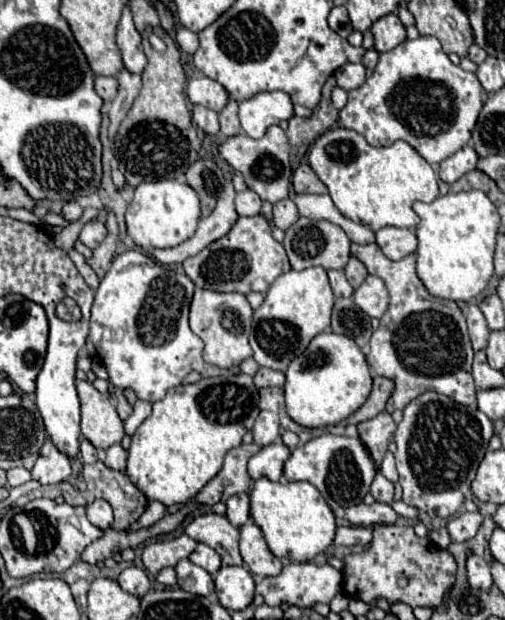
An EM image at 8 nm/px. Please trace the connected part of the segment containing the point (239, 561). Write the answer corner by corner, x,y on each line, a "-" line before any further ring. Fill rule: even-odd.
203,514
197,516
187,528
185,534
195,542
203,542
211,546
223,560
223,564
243,566
243,558
239,554
239,530
227,520
227,516
219,514

